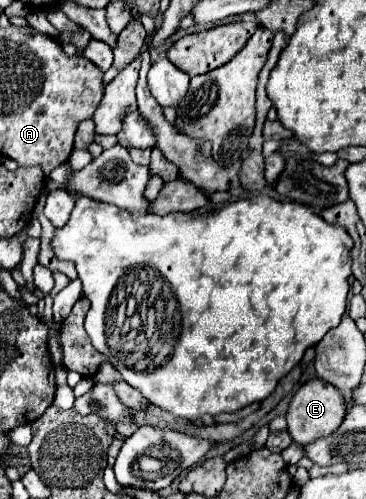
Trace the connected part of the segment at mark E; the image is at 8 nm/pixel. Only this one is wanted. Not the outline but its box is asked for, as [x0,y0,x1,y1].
[286,378,346,444]

